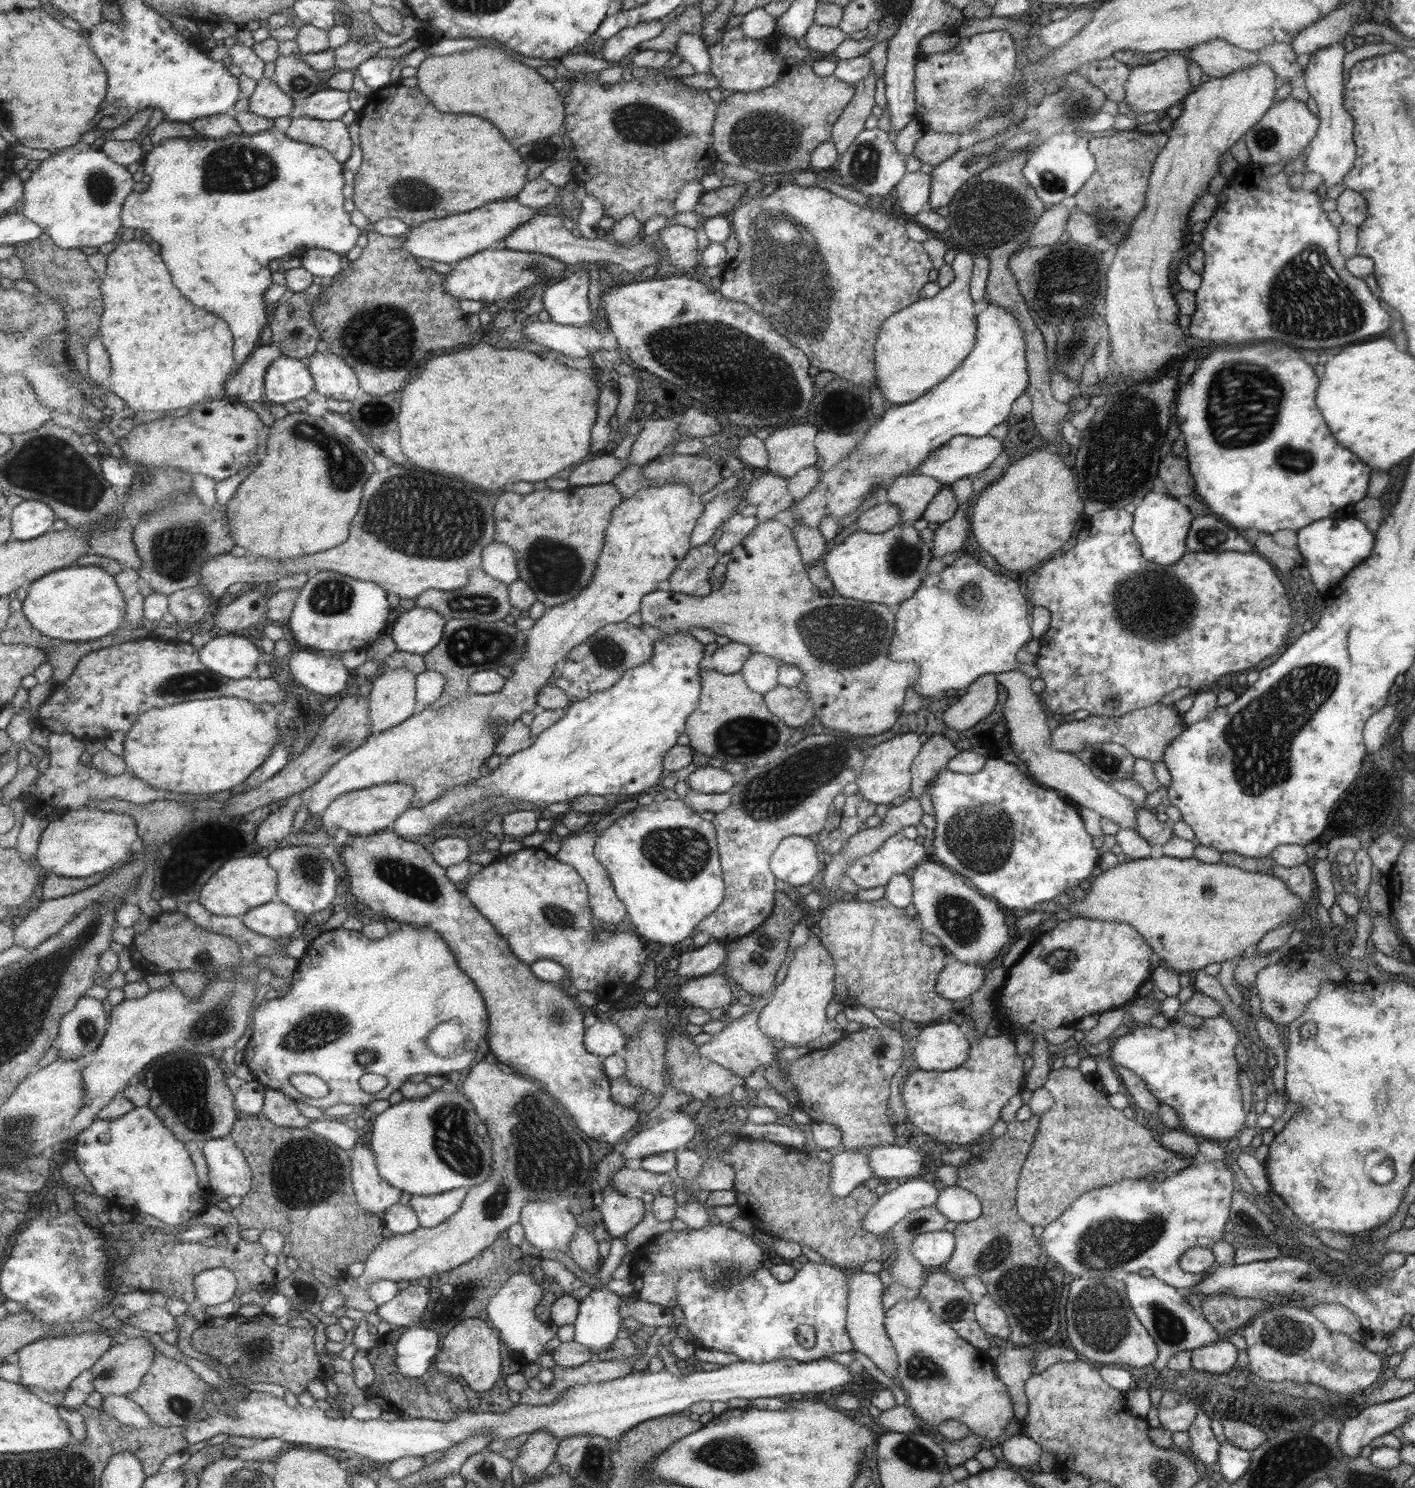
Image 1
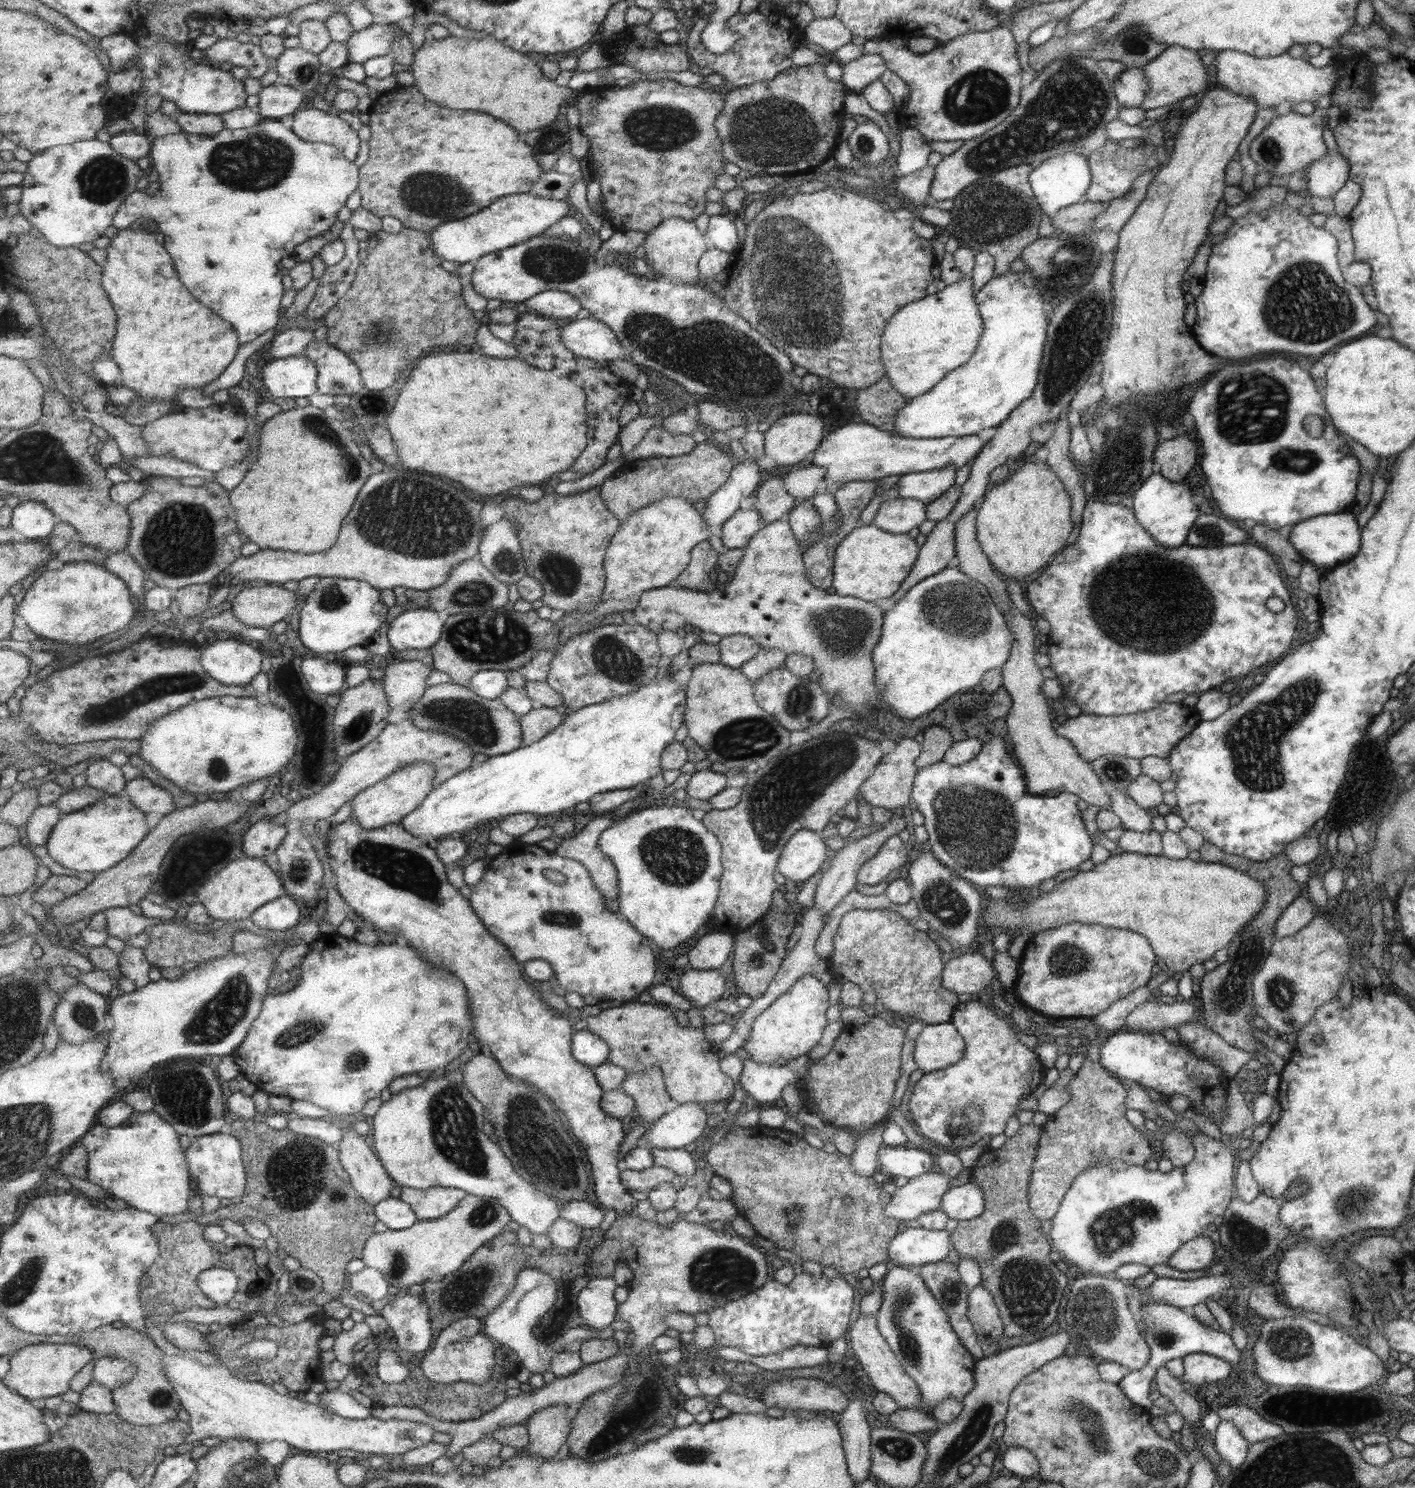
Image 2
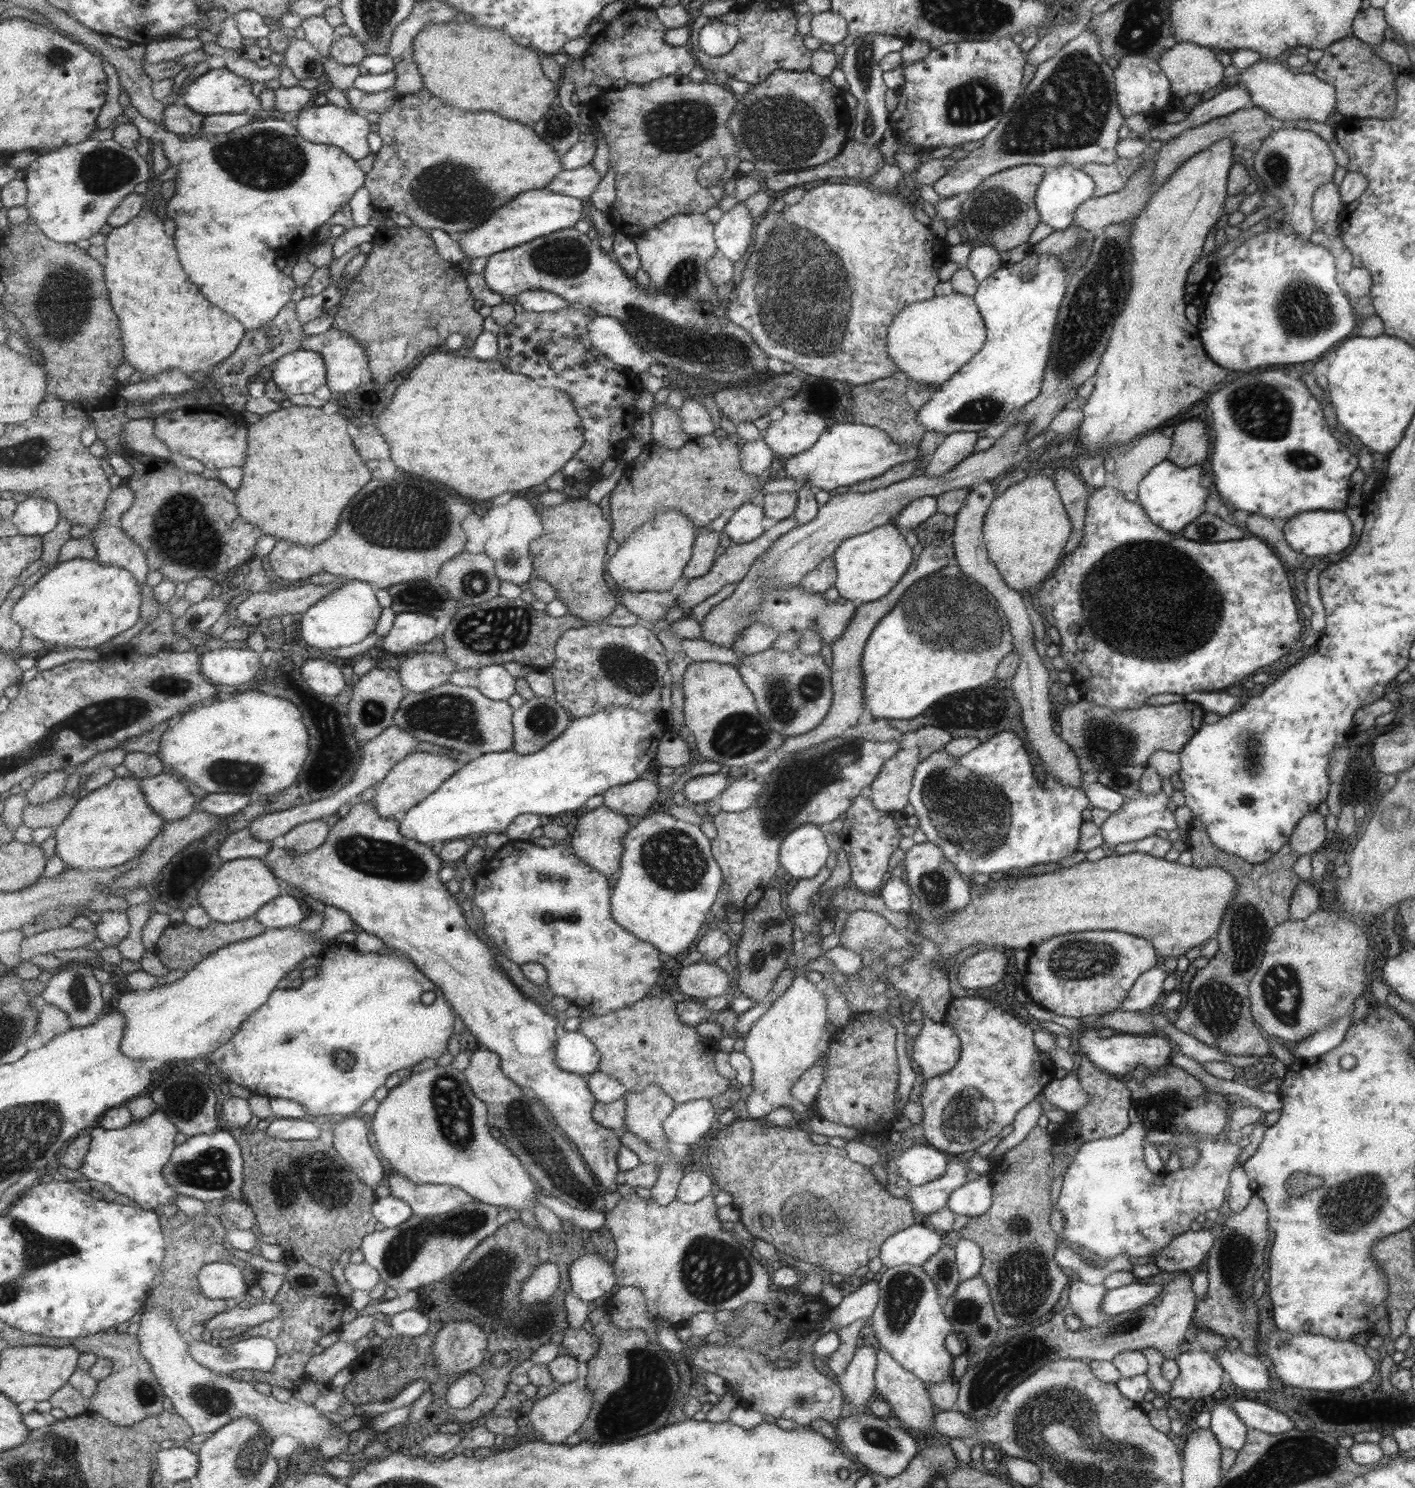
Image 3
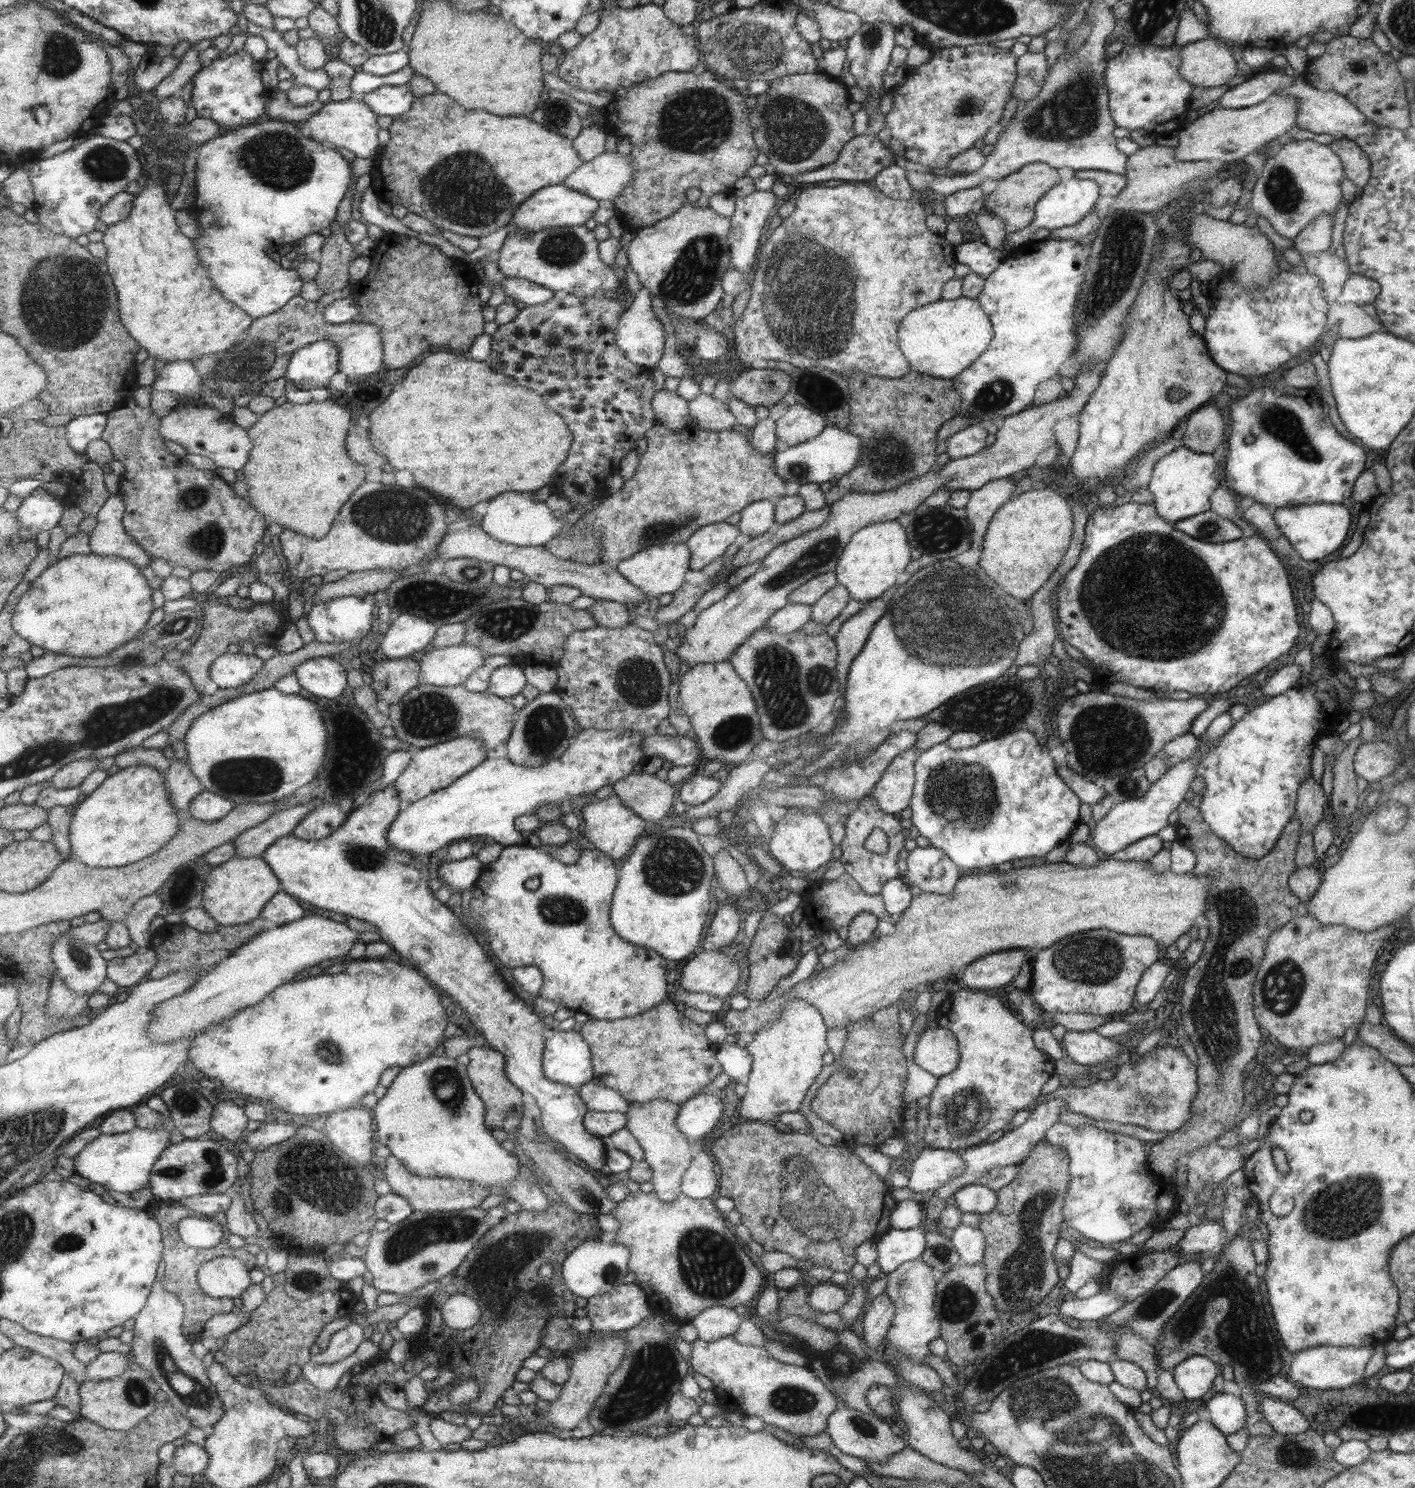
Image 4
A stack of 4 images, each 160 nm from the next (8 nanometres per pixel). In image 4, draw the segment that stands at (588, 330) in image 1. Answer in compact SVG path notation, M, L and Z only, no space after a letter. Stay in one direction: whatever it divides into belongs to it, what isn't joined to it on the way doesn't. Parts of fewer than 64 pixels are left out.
M644 286L637 300L620 318L618 343L636 363L654 368L661 362L665 350L667 330L653 310L651 292Z

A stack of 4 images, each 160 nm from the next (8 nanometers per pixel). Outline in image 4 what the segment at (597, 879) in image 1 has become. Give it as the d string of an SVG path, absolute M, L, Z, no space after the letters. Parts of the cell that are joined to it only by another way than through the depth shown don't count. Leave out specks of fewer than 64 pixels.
M615 792L608 797L597 799L596 802L588 803L582 808L585 820L585 833L588 844L596 851L605 853L608 858L617 862L623 858L638 844L643 836L647 822L638 813L634 813Z

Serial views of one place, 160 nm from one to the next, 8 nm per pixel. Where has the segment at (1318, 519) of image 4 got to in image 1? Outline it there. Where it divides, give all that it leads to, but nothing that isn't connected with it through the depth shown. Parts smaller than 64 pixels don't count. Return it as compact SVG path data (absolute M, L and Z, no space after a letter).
M1331 518L1319 520L1315 524L1301 528L1296 533L1296 551L1302 557L1304 566L1307 568L1320 596L1323 596L1321 592L1327 592L1329 588L1336 586L1349 572L1358 567L1361 560L1365 560L1365 556L1371 552L1371 546L1373 546L1371 532L1355 518L1337 520L1337 522Z

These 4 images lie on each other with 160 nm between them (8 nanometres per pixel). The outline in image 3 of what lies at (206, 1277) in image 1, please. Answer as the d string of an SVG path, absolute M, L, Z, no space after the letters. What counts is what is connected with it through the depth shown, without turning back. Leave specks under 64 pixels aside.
M221 1261L205 1265L199 1271L198 1279L203 1295L213 1300L229 1300L229 1298L232 1298L239 1301L245 1294L249 1293L249 1286L246 1283L243 1269L231 1262Z

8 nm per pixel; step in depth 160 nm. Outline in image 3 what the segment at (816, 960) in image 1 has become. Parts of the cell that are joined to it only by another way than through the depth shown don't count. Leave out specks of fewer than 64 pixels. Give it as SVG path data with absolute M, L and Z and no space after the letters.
M791 968L793 973L790 985L771 1003L768 1010L753 1024L750 1030L742 1037L744 1047L741 1052L749 1058L752 1066L751 1089L752 1092L746 1100L746 1111L751 1119L762 1120L776 1108L791 1107L793 1112L808 1117L805 1113L805 1105L797 1099L791 1098L791 1087L806 1070L816 1063L820 1054L826 1053L829 1045L829 1032L827 1032L827 1016L825 1016L825 1000L823 994L815 990L811 982L803 978L803 973Z

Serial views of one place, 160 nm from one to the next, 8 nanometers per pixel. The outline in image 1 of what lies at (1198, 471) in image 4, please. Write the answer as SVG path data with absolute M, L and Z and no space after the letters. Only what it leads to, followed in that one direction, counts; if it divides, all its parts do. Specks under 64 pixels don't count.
M1151 489L1151 492L1143 495L1143 500L1139 501L1131 515L1134 538L1142 550L1143 560L1159 566L1171 566L1186 554L1186 535L1190 532L1191 514L1177 499Z

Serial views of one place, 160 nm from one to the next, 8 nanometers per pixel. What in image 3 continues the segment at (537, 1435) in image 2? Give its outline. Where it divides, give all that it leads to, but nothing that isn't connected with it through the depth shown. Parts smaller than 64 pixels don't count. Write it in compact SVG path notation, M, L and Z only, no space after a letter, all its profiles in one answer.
M574 1382L573 1384L565 1383L550 1395L538 1400L524 1420L530 1422L533 1428L542 1433L541 1440L549 1444L561 1444L569 1436L573 1436L575 1433L578 1434L580 1428L589 1418L594 1402L595 1395L590 1391L590 1388Z

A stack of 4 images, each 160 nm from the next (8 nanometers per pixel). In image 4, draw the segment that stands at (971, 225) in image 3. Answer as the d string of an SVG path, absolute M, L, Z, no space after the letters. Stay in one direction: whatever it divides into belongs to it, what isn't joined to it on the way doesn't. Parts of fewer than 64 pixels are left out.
M1043 162L1027 164L1017 172L1012 172L1010 175L1004 176L999 180L995 190L990 194L983 195L983 200L977 203L978 206L975 209L978 209L978 207L987 209L995 216L1002 218L1005 221L1005 230L1008 236L1013 231L1028 226L1034 215L1035 203L1042 199L1058 182L1059 175L1050 165Z

